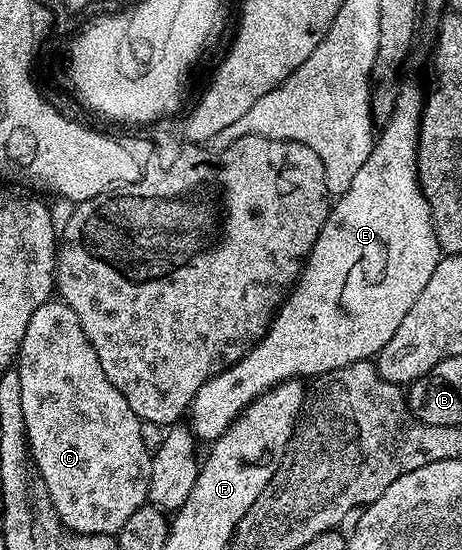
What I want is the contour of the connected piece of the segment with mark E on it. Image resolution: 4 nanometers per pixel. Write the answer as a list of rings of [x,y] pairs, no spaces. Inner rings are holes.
[[[404,82],[397,90],[395,109],[377,132],[368,161],[364,161],[346,192],[333,200],[324,229],[320,229],[320,237],[316,237],[316,245],[310,250],[310,258],[266,335],[243,359],[213,376],[215,436],[224,434],[254,399],[285,379],[298,379],[302,375],[317,377],[361,359],[373,360],[378,351],[392,341],[392,333],[400,329],[400,321],[404,321],[408,309],[412,309],[416,297],[420,297],[424,285],[432,278],[439,259],[443,258],[434,234],[429,203],[418,183],[418,132],[424,108],[422,91],[416,84]]]

